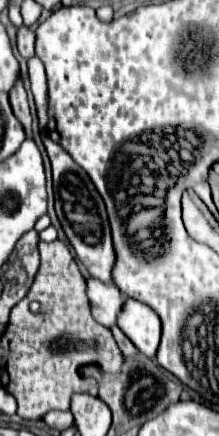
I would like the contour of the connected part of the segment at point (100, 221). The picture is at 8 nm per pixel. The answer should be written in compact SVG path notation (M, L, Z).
M51 138L43 140L47 156L53 166L53 190L55 190L55 212L63 226L67 240L71 242L77 258L89 270L89 274L105 284L111 284L111 270L115 266L115 248L111 240L111 228L105 212L105 204L93 186L91 178L83 172L83 168Z

